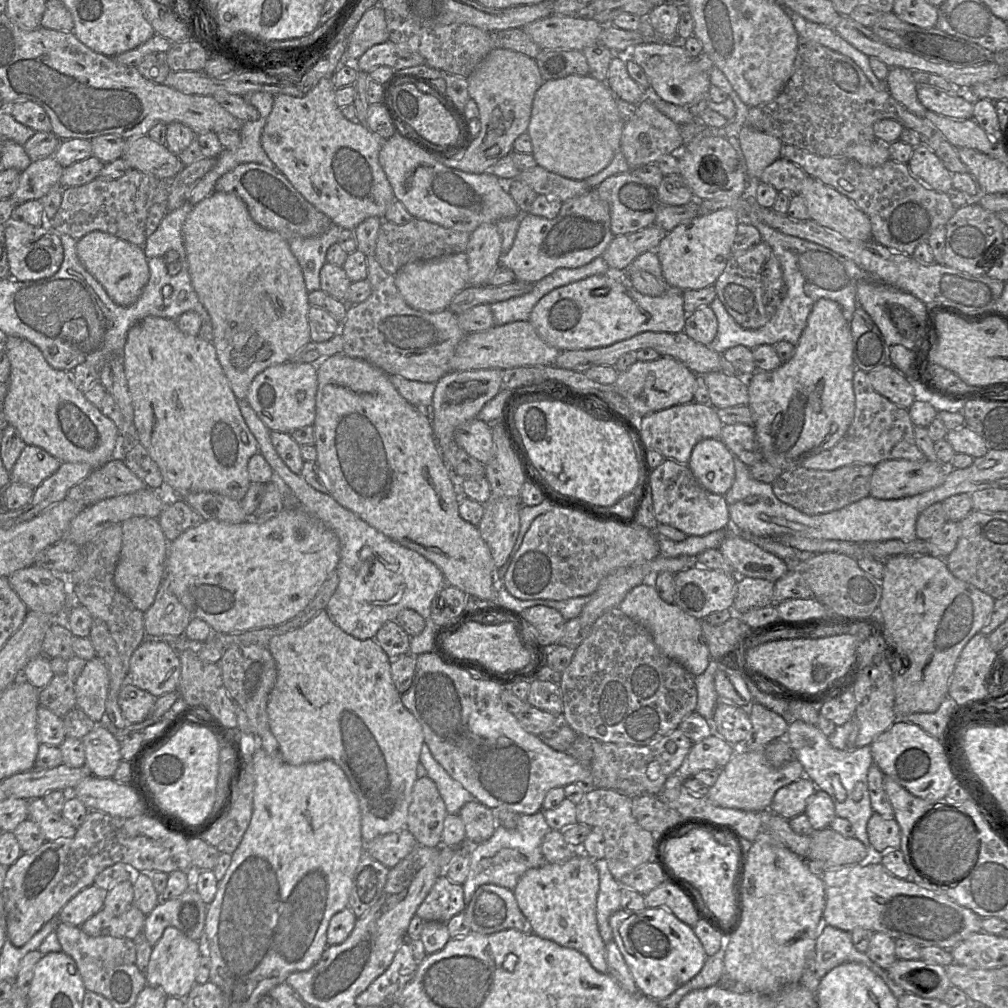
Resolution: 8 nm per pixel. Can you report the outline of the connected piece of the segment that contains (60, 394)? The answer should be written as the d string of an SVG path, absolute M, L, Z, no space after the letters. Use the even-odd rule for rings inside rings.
M5 337L4 351L10 361L10 376L7 381L8 391L3 403L2 416L19 432L26 445L42 448L61 463L81 462L94 468L118 456L120 434L117 427L77 389L70 372L52 368L40 349L21 337Z

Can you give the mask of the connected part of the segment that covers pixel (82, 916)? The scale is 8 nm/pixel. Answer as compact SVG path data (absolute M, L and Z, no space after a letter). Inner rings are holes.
M96 885L83 889L61 909L59 921L81 927L104 908L107 891Z

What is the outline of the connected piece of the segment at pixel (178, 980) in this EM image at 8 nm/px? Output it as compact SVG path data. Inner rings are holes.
M167 927L158 943L153 947L146 971L146 982L152 987L161 988L168 997L185 999L194 987L201 957L198 941L187 937L175 927Z

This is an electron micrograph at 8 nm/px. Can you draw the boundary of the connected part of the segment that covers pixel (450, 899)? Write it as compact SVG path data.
M442 874L416 911L425 922L447 923L453 916L464 912L463 885Z

